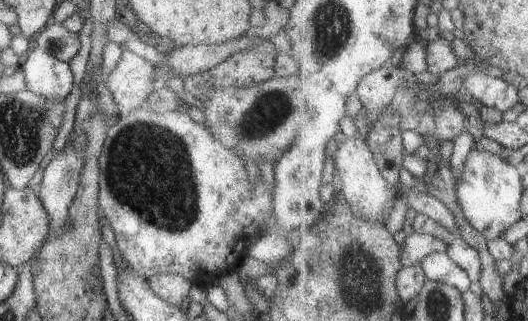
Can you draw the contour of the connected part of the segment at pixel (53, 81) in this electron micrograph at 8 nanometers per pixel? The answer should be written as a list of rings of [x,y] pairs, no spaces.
[[[39,46],[33,47],[20,61],[27,90],[45,99],[65,99],[73,87],[73,73],[68,62],[54,58]]]

